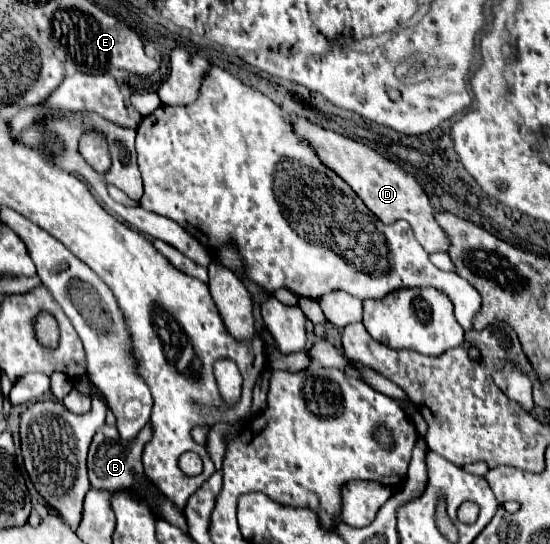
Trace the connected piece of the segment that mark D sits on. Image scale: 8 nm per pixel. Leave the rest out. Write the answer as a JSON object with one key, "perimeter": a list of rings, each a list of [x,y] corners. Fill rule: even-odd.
{"perimeter":[[[287,116],[295,134],[309,142],[311,148],[317,152],[319,160],[333,172],[337,172],[337,176],[341,176],[351,190],[363,200],[363,204],[377,214],[377,218],[385,224],[393,224],[397,220],[405,220],[411,224],[419,244],[431,254],[431,252],[447,252],[449,246],[449,238],[445,238],[445,232],[441,230],[441,226],[433,220],[433,208],[429,204],[427,194],[423,192],[421,184],[415,180],[415,176],[407,174],[397,162],[381,156],[379,152],[375,152],[371,146],[351,140],[347,136],[341,136],[337,132],[325,130],[319,124],[313,124],[305,118],[299,116]]]}

